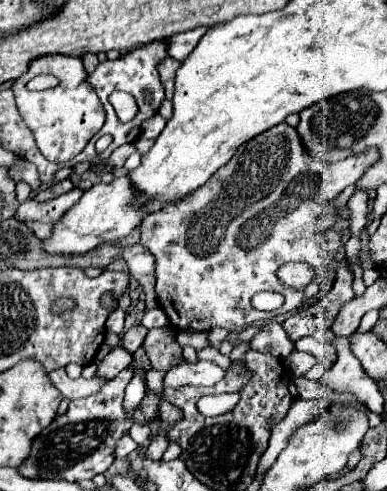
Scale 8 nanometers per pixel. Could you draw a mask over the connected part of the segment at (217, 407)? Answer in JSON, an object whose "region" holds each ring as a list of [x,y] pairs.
{"region":[[[221,393],[221,395],[205,395],[197,402],[198,411],[202,415],[215,417],[231,411],[239,403],[239,393]]]}

